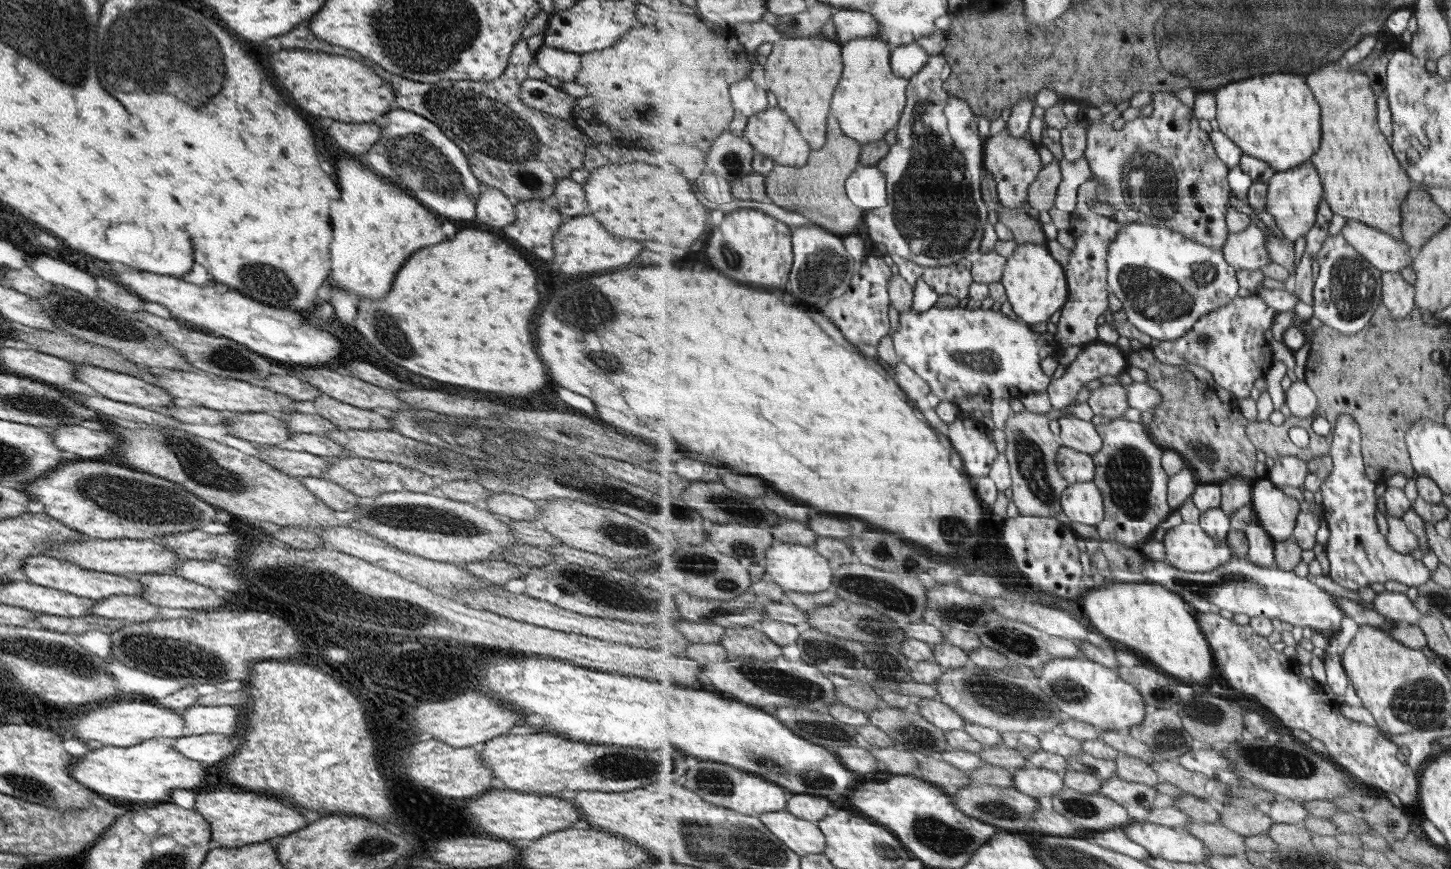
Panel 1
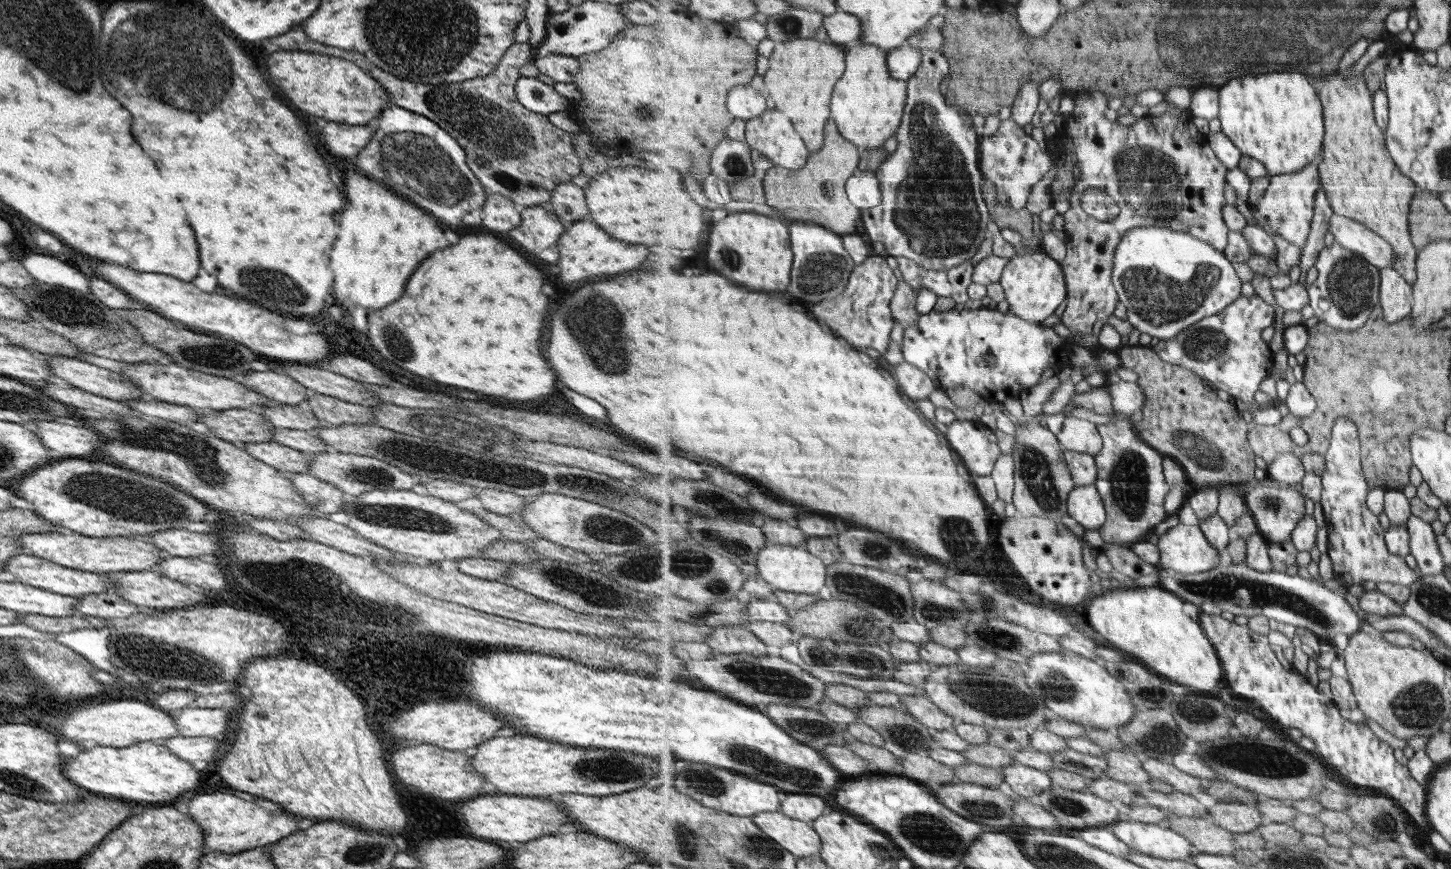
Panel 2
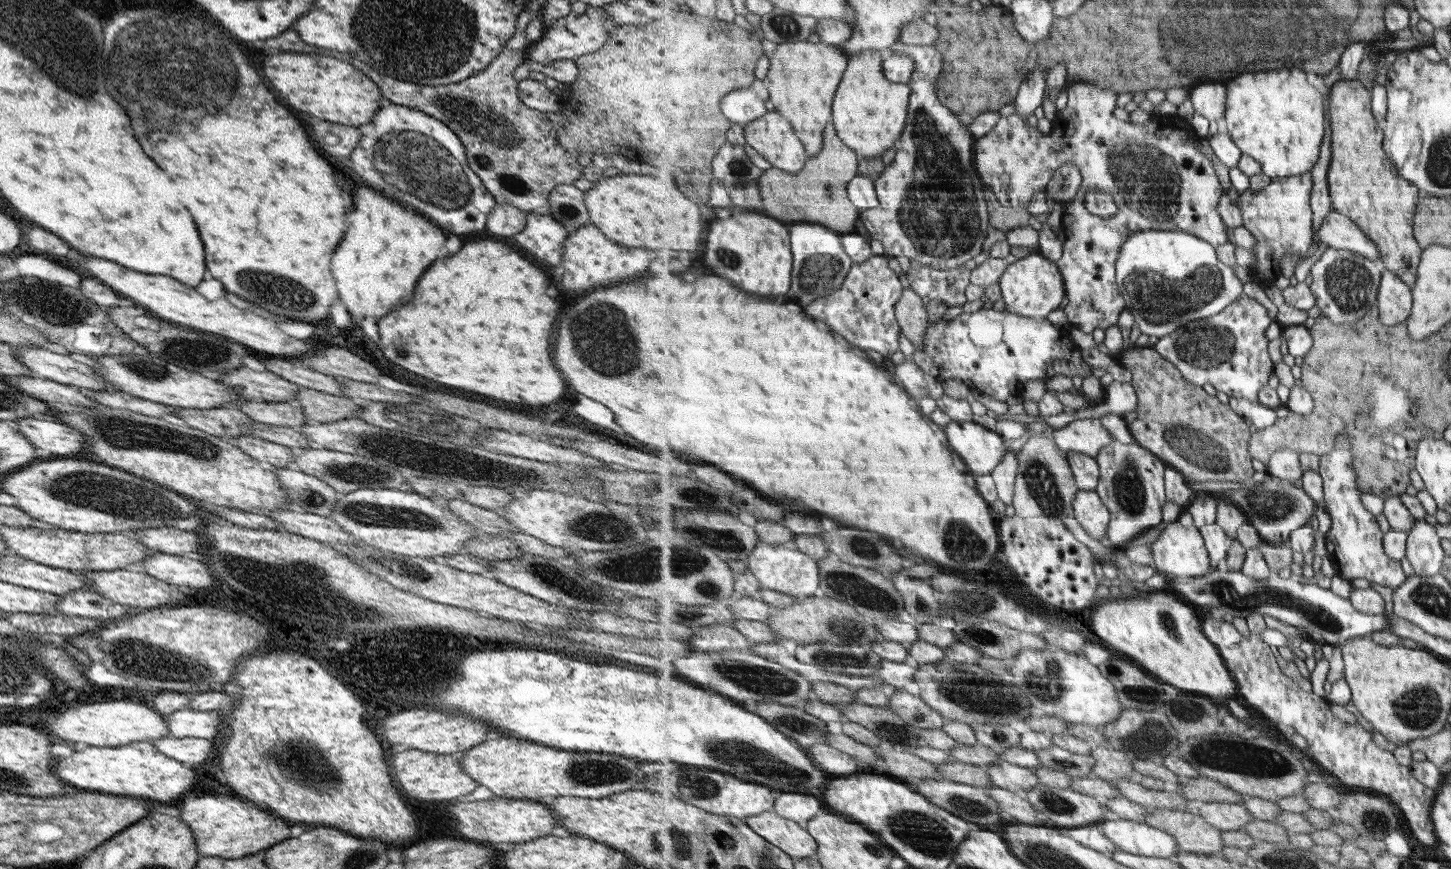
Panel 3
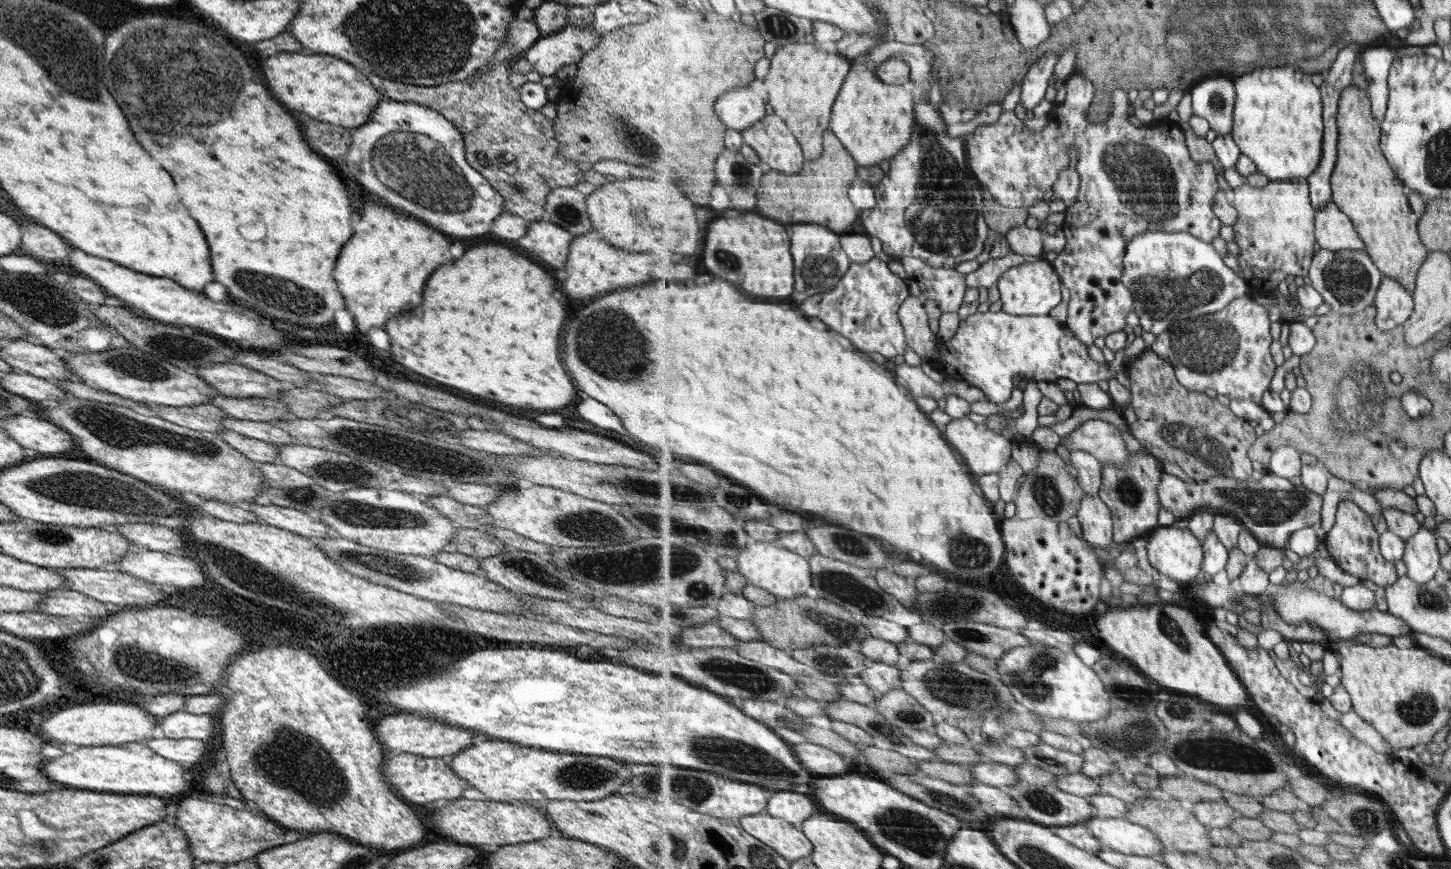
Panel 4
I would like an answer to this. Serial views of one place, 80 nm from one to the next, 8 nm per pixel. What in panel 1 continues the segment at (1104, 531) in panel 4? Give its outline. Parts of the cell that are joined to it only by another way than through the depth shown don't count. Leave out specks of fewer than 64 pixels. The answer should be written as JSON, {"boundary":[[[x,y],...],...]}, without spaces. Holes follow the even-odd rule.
{"boundary":[[[1094,481],[1070,484],[1061,497],[1066,516],[1075,522],[1096,527],[1106,515],[1104,495]]]}

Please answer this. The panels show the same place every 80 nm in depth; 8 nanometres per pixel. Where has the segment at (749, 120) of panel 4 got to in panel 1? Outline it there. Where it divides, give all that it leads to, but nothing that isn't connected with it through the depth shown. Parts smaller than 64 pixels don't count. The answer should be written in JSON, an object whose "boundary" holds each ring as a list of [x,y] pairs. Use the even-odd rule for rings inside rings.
{"boundary":[[[746,78],[730,87],[730,96],[737,112],[748,118],[768,109],[766,87],[757,86],[751,78]]]}

